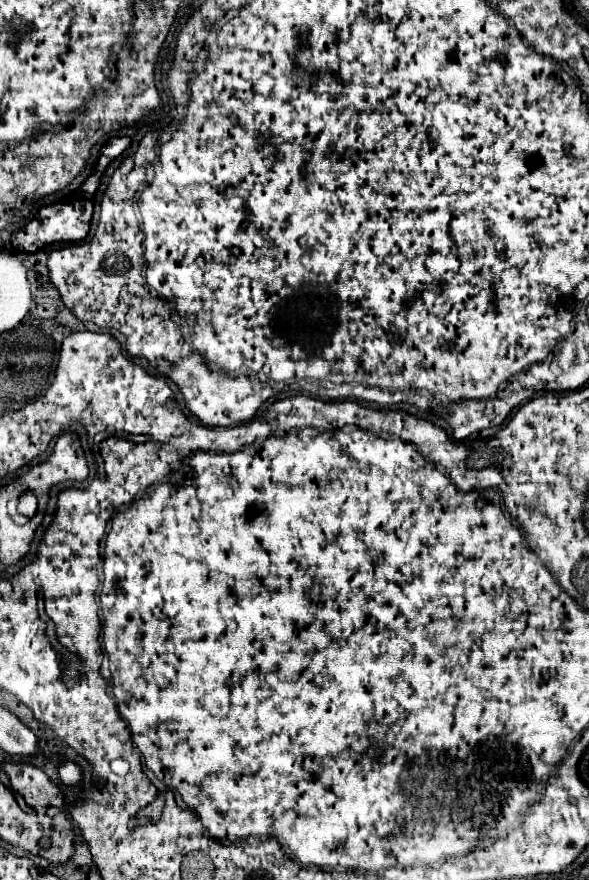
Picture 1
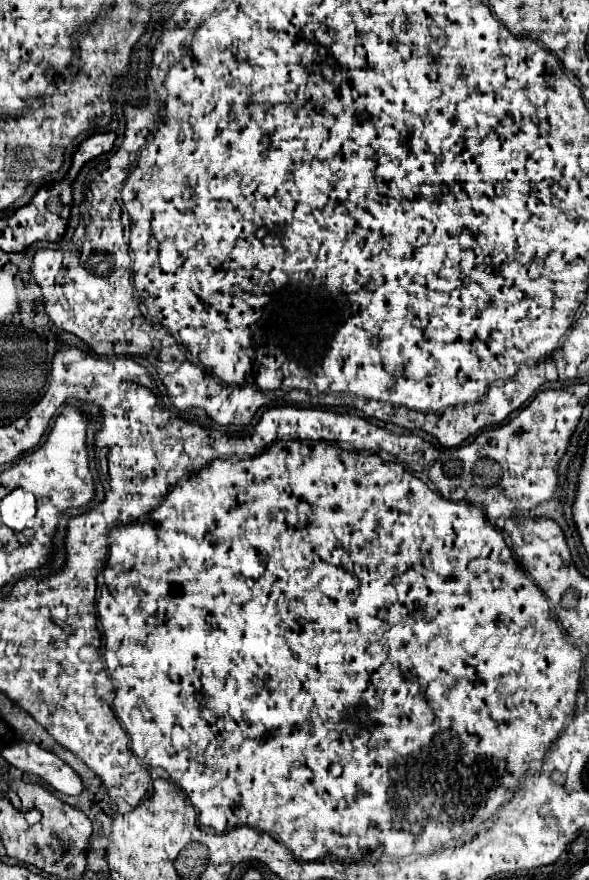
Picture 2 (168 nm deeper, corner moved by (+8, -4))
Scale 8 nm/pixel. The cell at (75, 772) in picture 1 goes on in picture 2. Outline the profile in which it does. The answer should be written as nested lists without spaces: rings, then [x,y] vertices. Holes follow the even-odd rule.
[[[18,742],[2,748],[4,758],[22,772],[40,776],[48,786],[66,796],[78,796],[82,792],[80,776],[62,762],[56,754],[42,750],[38,744]]]

